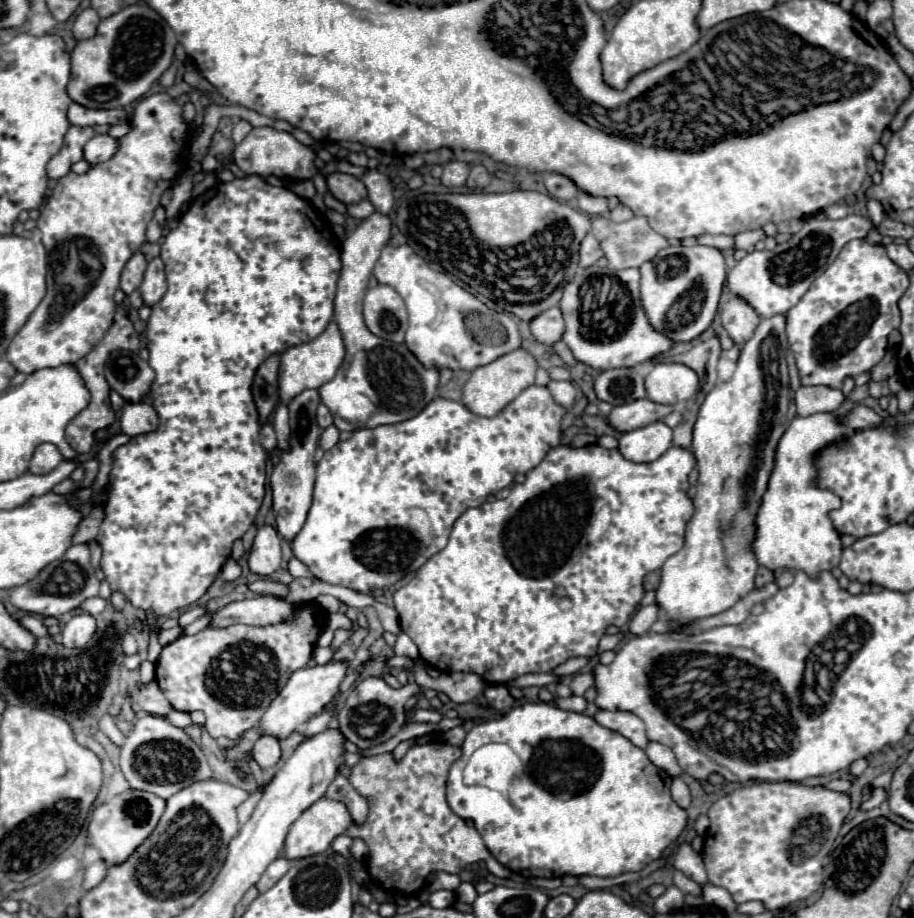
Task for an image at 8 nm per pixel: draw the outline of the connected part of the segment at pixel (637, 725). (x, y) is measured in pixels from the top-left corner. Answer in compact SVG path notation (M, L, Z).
M598 709L598 713L594 715L594 719L596 719L596 723L600 723L602 727L624 735L624 737L626 737L630 743L634 743L636 747L646 749L648 737L646 737L646 731L644 731L644 723L642 723L642 719L638 719L636 715L624 713L624 711L622 711L622 713L614 713L614 711Z

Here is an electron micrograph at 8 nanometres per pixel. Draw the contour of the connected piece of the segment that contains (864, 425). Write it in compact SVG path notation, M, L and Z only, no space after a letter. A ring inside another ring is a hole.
M856 405L856 409L846 419L846 427L858 429L858 431L864 431L870 427L884 427L884 425L886 425L886 419L874 413L872 409L868 409L866 405Z

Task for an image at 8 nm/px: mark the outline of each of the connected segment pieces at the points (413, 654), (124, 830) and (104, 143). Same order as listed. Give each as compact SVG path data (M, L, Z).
M400 633L398 641L394 645L394 655L406 655L410 659L416 659L418 657L418 647L414 645L414 641L406 633Z
M128 789L116 795L110 803L104 803L92 811L88 823L88 843L100 851L100 857L108 865L116 865L118 861L126 861L130 853L154 831L154 825L160 821L166 801L154 793Z
M98 133L96 137L92 137L86 147L84 147L84 161L88 161L90 165L96 165L96 163L102 163L106 159L110 159L114 155L114 149L118 149L118 141L104 135L104 133Z

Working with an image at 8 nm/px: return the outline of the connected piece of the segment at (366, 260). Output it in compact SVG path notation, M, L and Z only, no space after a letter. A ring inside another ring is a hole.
M374 211L370 217L362 219L356 231L352 231L342 243L342 271L334 299L334 321L340 327L346 357L336 377L318 389L322 403L330 409L334 425L340 431L356 431L362 427L406 421L418 415L434 399L438 387L438 369L424 369L404 343L394 345L374 337L362 321L362 297L380 251L390 241L390 229L392 223L388 215Z

